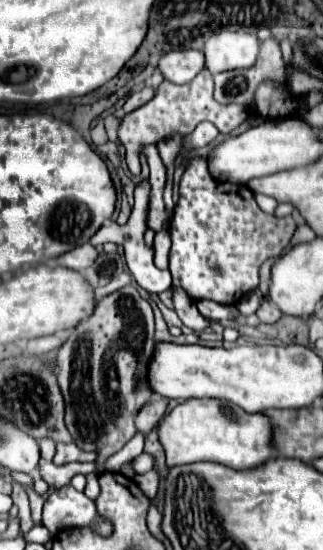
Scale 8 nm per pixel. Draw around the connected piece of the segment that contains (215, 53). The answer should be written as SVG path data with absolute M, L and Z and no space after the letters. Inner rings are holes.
M219 32L213 34L205 46L205 70L211 74L219 74L225 70L237 70L237 68L249 68L257 60L259 52L259 38L245 32Z

